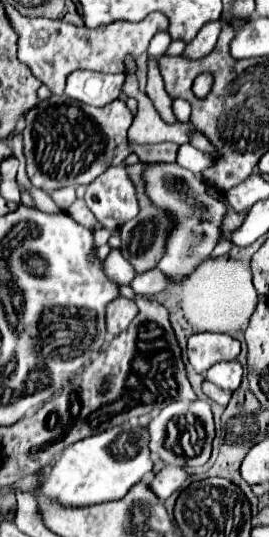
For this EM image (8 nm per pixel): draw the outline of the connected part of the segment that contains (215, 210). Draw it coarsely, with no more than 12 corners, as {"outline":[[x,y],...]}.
{"outline":[[145,163],[171,221],[157,269],[171,283],[221,241],[227,205],[177,163]]}

